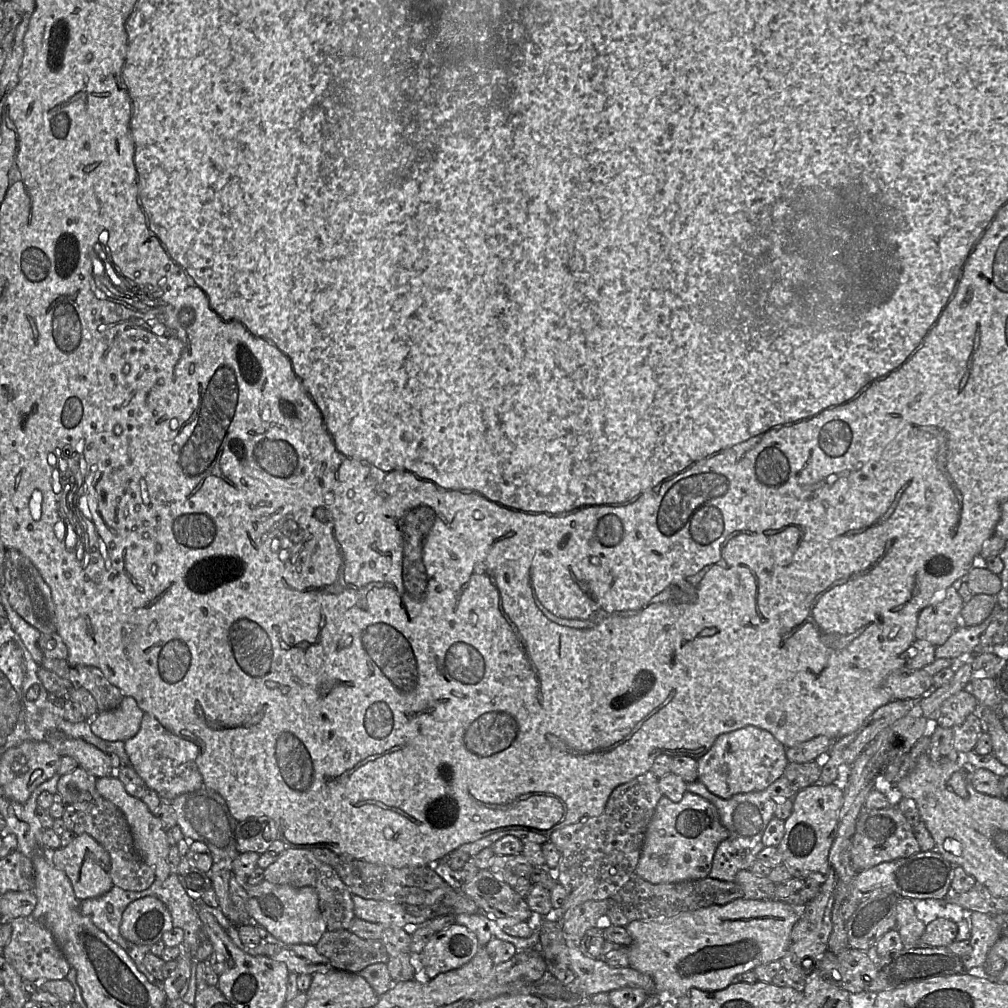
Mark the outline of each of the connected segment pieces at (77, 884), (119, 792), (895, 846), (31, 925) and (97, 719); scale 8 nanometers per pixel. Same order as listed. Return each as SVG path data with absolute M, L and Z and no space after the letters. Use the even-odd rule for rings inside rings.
M77 835L68 846L45 851L49 852L50 862L65 872L78 900L102 896L114 886L110 876L109 853L90 835Z
M115 774L98 778L96 791L123 812L133 836L134 848L140 859L155 871L156 879L167 879L170 875L168 856L171 846L168 842L167 832L162 828L161 820L150 812L142 799L133 797L126 792L124 785Z
M897 803L883 809L863 808L856 820L856 830L851 849L851 863L856 872L880 863L907 858L921 851L914 828L900 811Z
M32 916L6 920L12 933L8 944L3 947L3 957L15 969L22 979L32 982L37 980L64 980L71 965L58 947L52 933Z
M124 696L117 708L98 712L90 720L90 728L101 739L124 742L139 732L143 715L135 699Z

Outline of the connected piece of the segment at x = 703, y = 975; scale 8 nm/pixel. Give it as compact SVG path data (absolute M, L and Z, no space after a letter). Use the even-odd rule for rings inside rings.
M740 898L725 905L711 905L705 908L682 912L669 918L634 920L625 926L632 938L631 944L627 947L629 966L643 974L649 975L655 983L656 993L664 998L677 999L687 995L691 988L698 988L705 991L722 990L732 984L734 980L742 973L753 970L761 964L767 964L780 960L786 955L790 945L790 934L800 918L800 910L800 906L794 906L786 901L775 899Z

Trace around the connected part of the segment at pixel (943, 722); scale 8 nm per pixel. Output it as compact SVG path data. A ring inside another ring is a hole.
M964 689L952 695L942 704L936 725L952 728L964 723L972 713L978 713L979 704L970 689Z

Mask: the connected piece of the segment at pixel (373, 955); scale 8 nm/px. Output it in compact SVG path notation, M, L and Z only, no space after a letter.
M348 929L326 931L315 947L334 969L350 973L376 963L387 964L390 957L381 940L362 939Z

